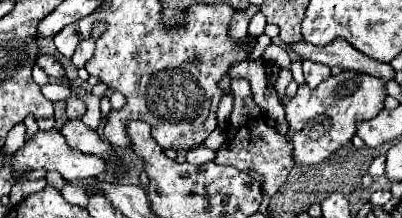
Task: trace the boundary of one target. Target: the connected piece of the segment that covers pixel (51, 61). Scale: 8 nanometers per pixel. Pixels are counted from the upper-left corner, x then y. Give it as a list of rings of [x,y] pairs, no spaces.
[[[43,54],[39,56],[37,64],[43,68],[43,72],[49,76],[49,78],[55,78],[55,80],[61,80],[65,76],[65,70],[61,66],[61,62],[55,58],[55,56],[49,56],[49,54]]]

